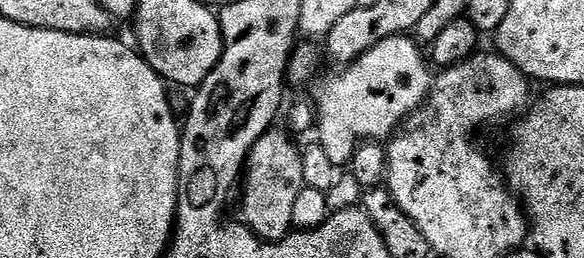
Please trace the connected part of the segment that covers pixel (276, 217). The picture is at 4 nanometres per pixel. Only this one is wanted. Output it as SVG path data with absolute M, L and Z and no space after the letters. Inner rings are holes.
M279 130L266 131L259 138L257 145L253 145L253 149L247 155L245 170L242 172L244 173L242 222L250 227L254 235L268 241L278 241L291 234L297 193L301 193L304 186L300 144L295 144L286 130L285 132Z

